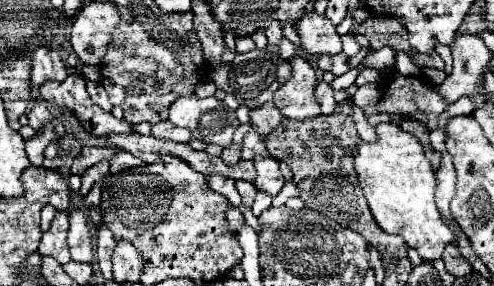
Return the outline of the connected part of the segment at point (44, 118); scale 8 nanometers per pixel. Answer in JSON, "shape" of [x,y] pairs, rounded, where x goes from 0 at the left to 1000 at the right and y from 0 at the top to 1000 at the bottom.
{"shape":[[[73,353],[73,367],[57,388],[57,437],[77,451],[77,444],[89,444],[93,430],[109,430],[109,409],[105,395],[97,388],[97,374],[89,367],[89,353]]]}

